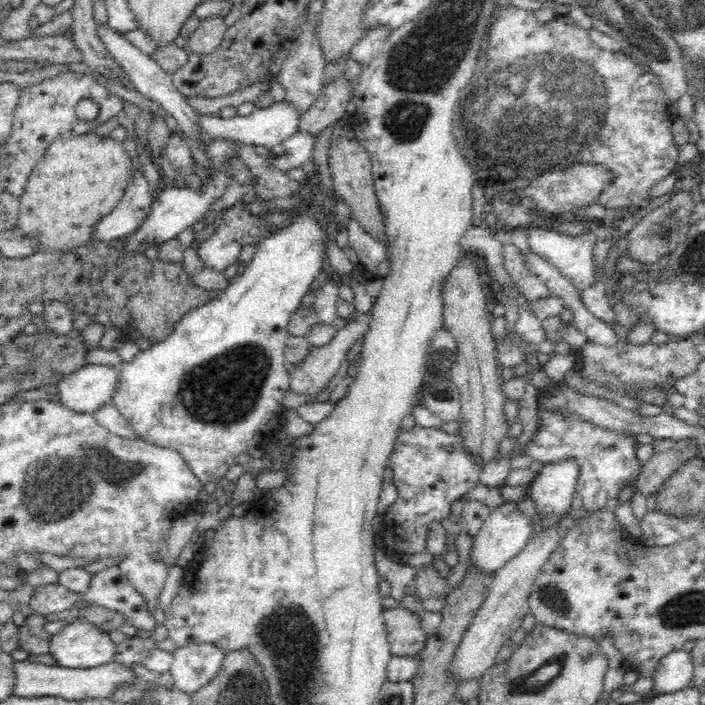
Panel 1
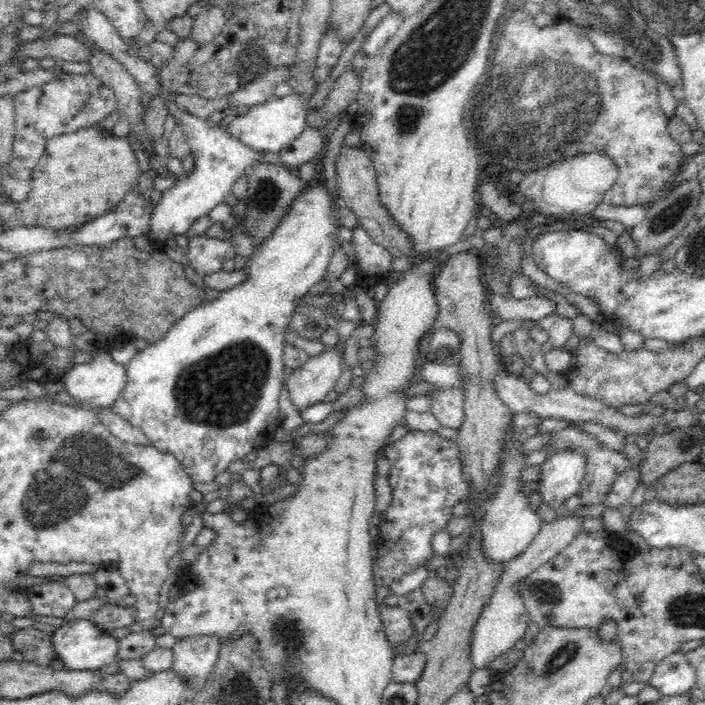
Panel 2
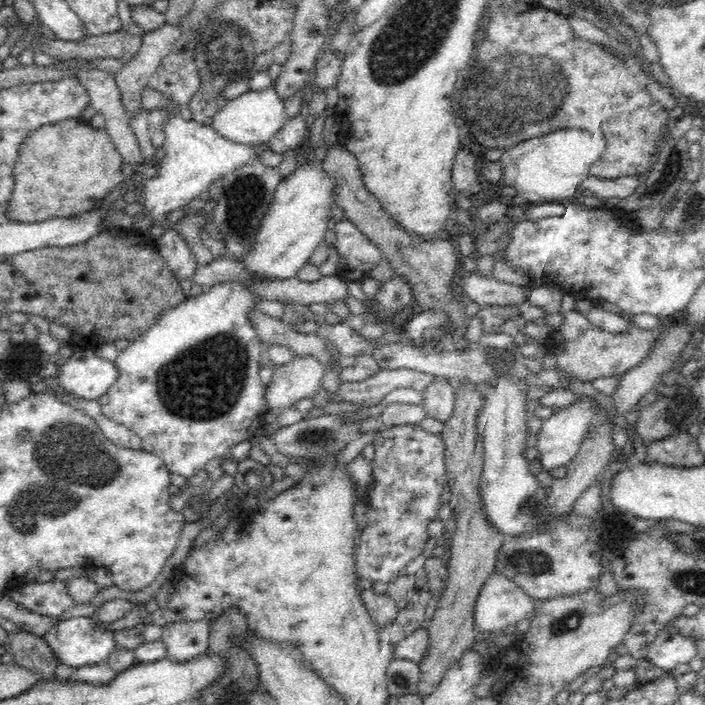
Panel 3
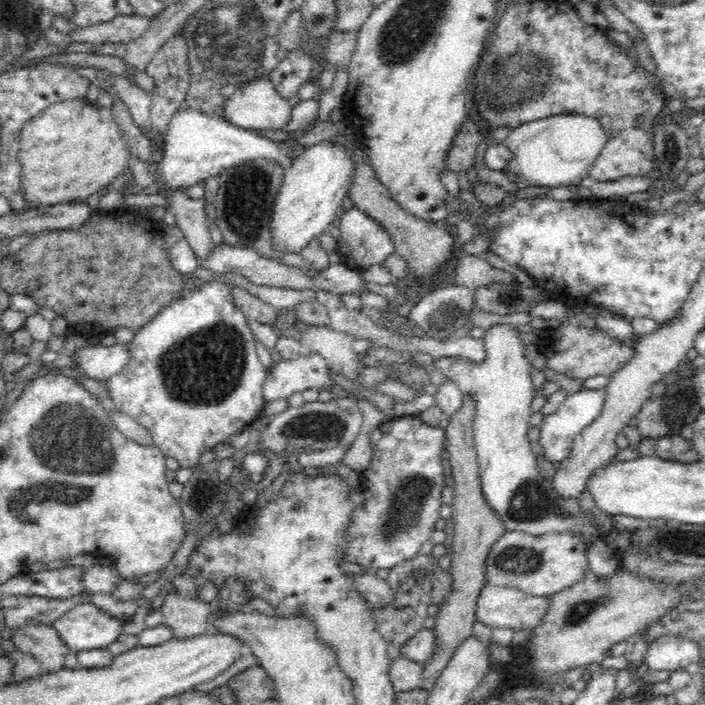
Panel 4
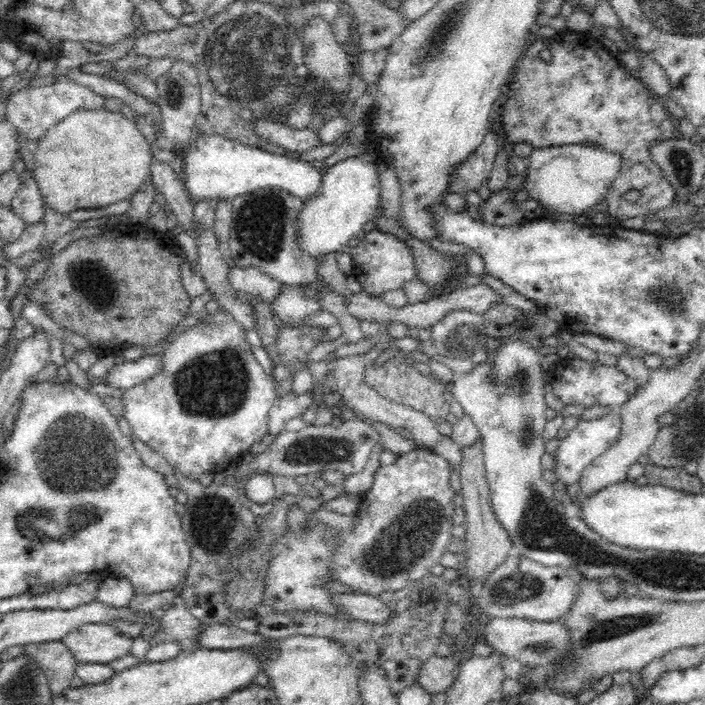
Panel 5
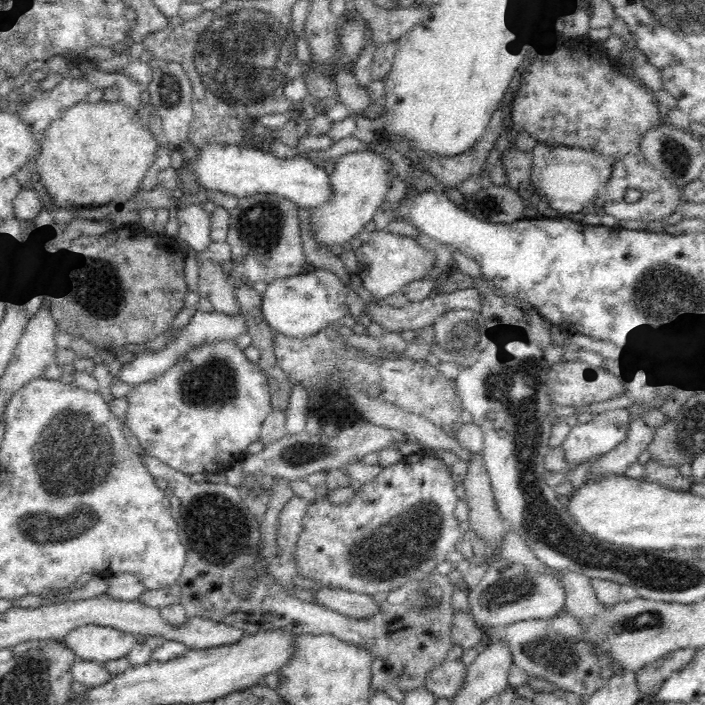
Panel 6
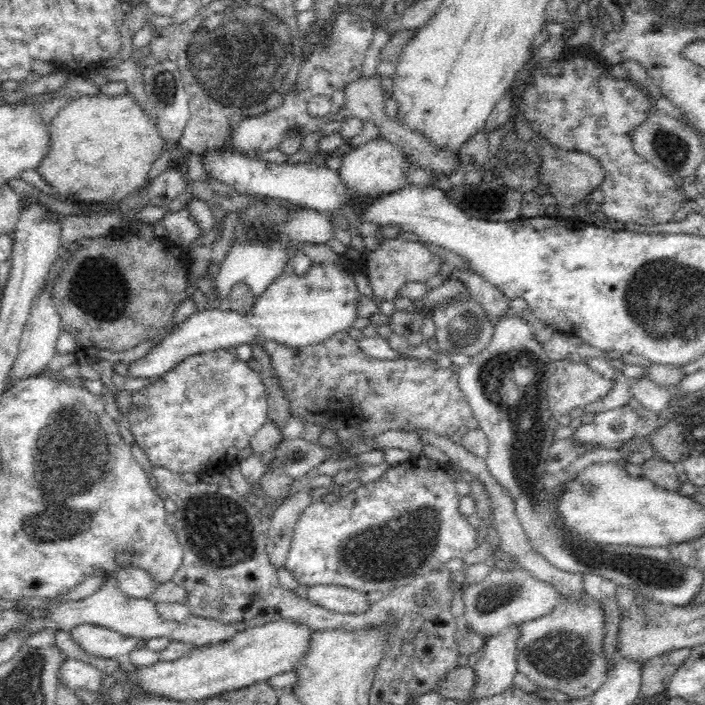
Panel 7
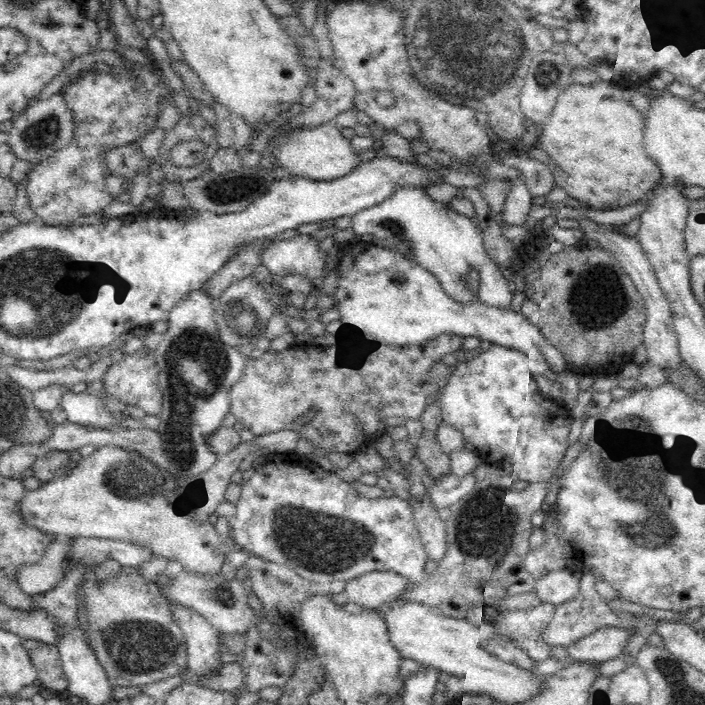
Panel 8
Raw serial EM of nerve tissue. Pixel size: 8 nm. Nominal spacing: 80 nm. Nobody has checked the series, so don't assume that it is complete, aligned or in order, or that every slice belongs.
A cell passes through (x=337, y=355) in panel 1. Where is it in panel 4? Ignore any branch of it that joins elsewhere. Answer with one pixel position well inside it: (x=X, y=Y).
(x=309, y=371)

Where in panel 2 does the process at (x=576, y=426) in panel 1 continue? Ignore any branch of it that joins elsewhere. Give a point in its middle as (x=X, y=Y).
(x=603, y=465)

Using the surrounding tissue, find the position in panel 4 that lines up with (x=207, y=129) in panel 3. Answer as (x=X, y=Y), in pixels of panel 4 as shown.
(x=211, y=116)

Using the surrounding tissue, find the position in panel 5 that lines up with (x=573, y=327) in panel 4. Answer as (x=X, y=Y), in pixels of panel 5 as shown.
(x=586, y=356)

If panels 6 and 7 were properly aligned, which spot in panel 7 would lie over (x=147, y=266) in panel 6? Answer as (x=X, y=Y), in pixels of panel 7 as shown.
(x=147, y=266)

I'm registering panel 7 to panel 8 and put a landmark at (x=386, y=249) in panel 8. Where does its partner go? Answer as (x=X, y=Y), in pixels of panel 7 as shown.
(x=320, y=257)

